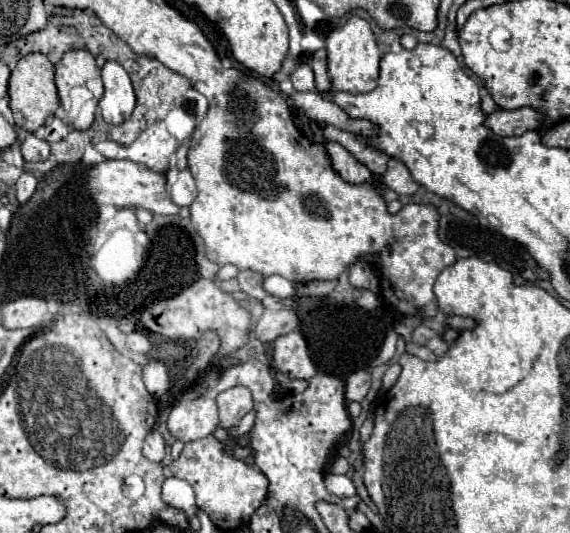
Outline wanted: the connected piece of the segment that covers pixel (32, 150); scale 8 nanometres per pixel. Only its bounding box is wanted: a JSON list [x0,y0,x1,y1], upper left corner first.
[20,135,50,161]

